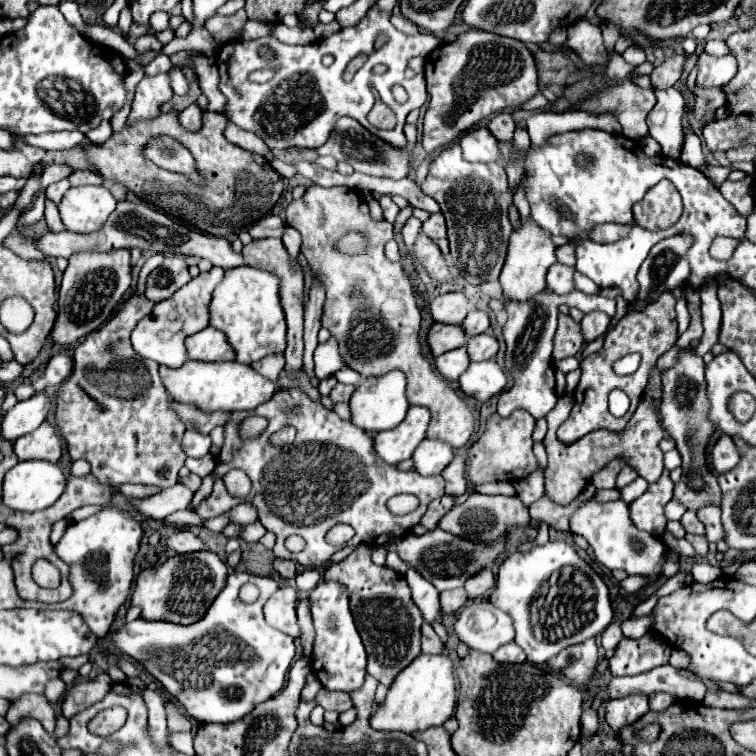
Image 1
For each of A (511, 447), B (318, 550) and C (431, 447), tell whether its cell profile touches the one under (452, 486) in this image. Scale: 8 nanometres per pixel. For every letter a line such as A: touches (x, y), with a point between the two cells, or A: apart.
A: touches (465, 468)
B: touches (444, 483)
C: touches (449, 463)

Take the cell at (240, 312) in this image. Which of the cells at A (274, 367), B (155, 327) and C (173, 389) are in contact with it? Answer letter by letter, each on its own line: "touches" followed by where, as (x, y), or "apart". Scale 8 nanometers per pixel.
A: touches (272, 352)
B: touches (211, 297)
C: touches (243, 362)

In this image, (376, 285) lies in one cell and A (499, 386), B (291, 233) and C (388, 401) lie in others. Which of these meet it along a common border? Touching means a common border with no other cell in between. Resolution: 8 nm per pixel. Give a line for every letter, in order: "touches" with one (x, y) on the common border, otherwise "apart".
A: touches (461, 392)
B: touches (300, 237)
C: touches (405, 377)

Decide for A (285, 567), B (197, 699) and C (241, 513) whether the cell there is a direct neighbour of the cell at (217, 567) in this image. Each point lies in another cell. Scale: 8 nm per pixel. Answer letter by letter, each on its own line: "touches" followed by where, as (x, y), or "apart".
A: apart
B: touches (192, 623)
C: apart

